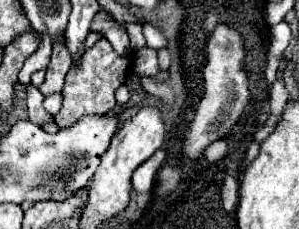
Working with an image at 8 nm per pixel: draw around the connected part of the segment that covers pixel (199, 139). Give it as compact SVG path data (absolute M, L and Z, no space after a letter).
M218 25L216 31L212 33L210 41L208 41L208 63L204 69L204 87L206 87L206 95L202 97L194 121L190 121L188 131L184 135L184 147L182 153L186 159L194 161L200 157L200 153L214 141L222 139L240 119L240 115L244 113L244 107L248 103L250 91L248 91L248 79L246 73L242 69L242 61L244 61L244 49L242 49L242 37L226 27L226 25Z

